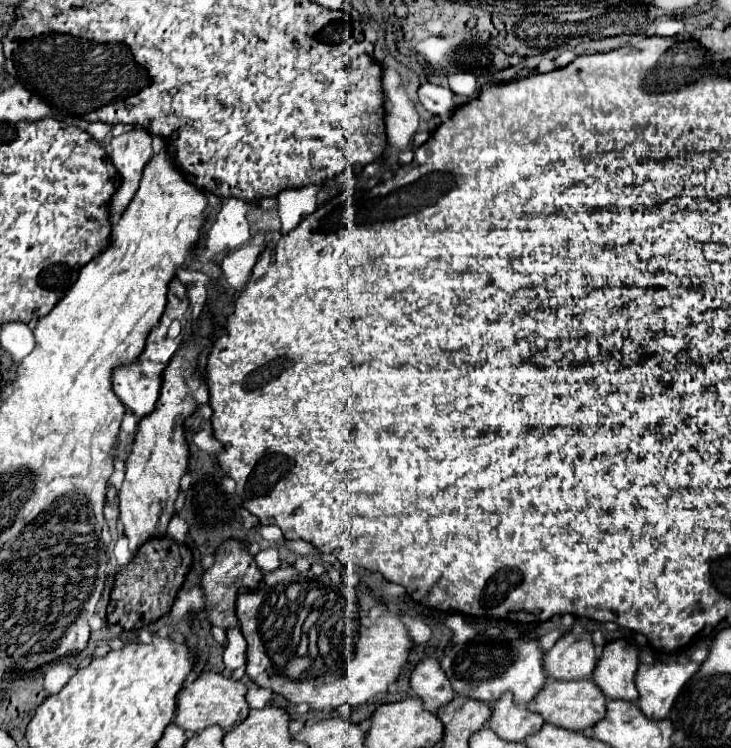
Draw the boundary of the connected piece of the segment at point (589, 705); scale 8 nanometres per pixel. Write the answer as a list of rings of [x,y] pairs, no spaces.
[[[550,679],[550,683],[546,683],[546,691],[542,691],[538,699],[532,699],[528,707],[530,711],[542,713],[542,717],[548,723],[554,723],[572,731],[586,731],[606,717],[606,701],[608,701],[606,695],[592,679],[576,679],[576,681]]]

